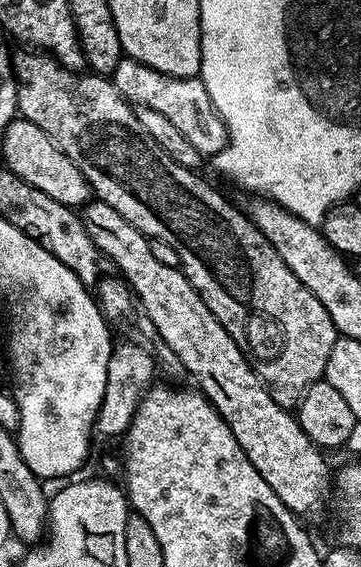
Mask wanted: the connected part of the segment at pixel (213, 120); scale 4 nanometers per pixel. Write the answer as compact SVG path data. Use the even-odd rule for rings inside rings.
M123 58L118 63L112 79L116 90L120 90L125 100L129 100L131 105L148 106L164 114L164 118L176 125L176 130L180 130L180 134L184 134L184 138L188 138L188 142L192 142L192 146L196 146L203 157L217 156L218 151L226 145L226 124L212 104L212 98L208 98L208 90L202 79L182 80L178 76L160 74L158 70L152 70L129 58Z

